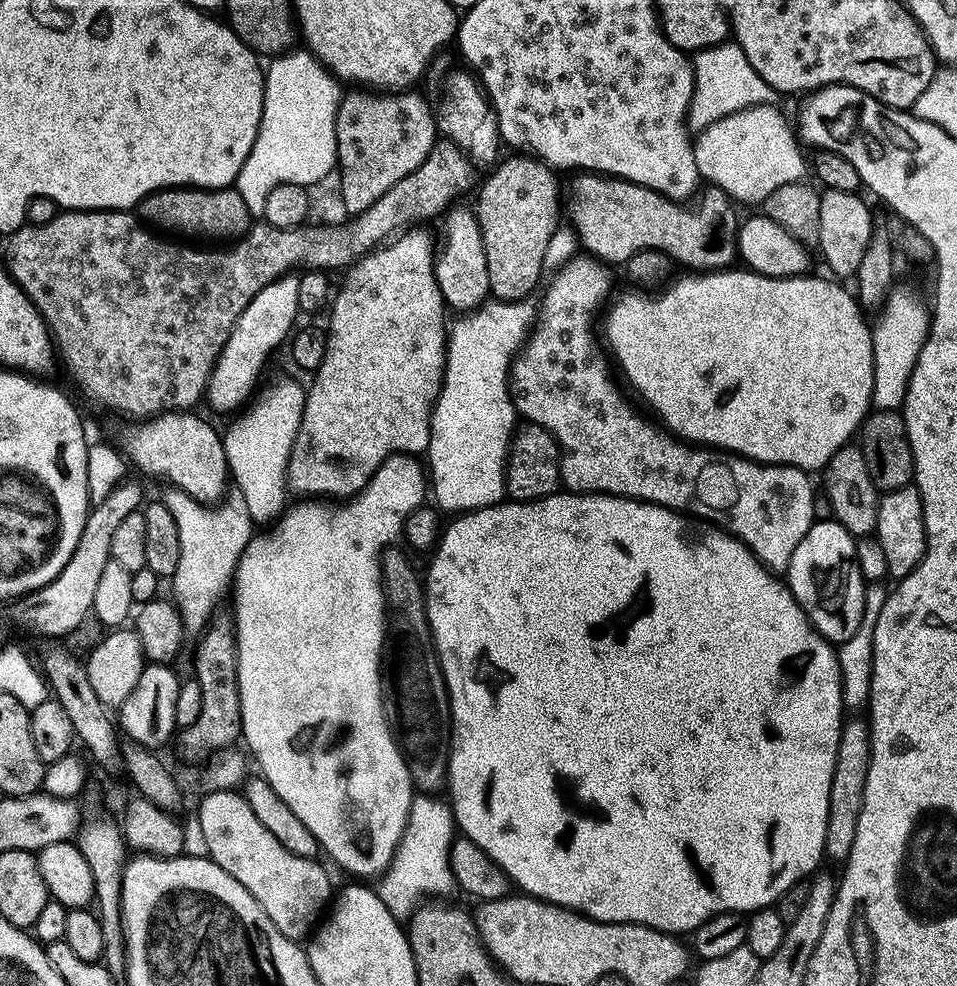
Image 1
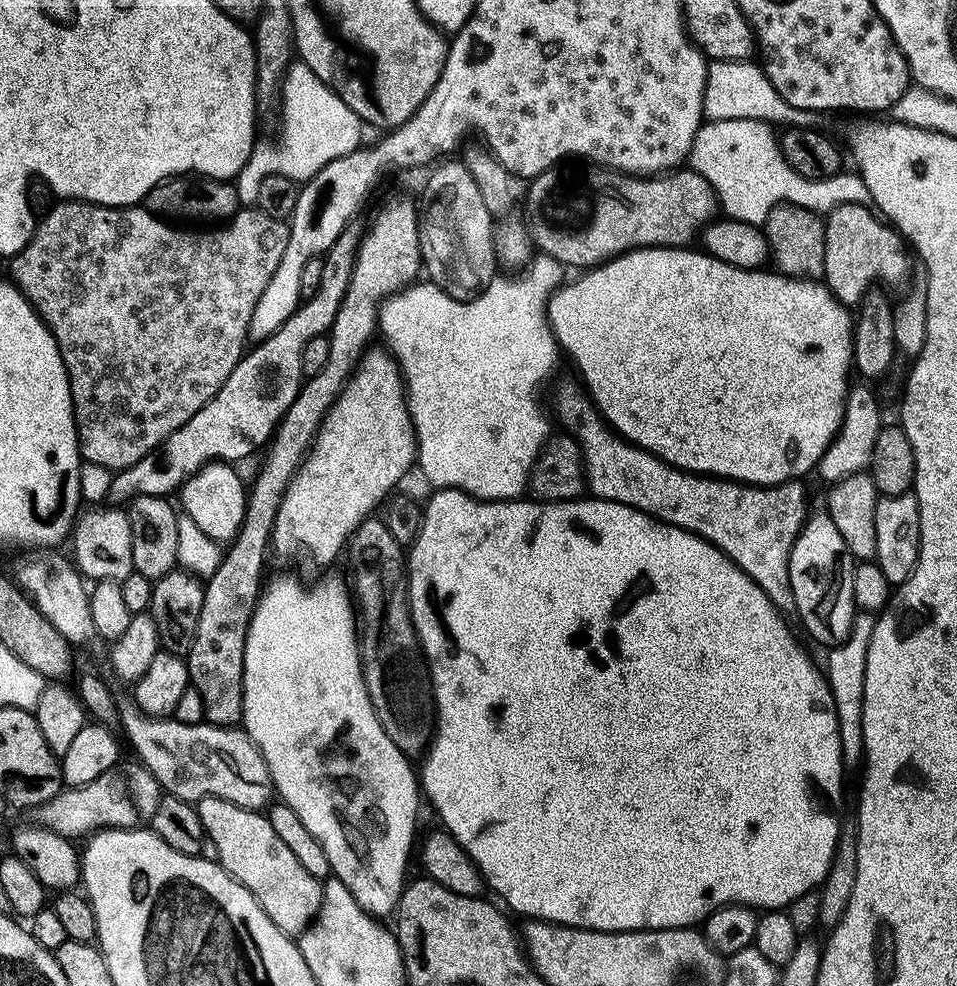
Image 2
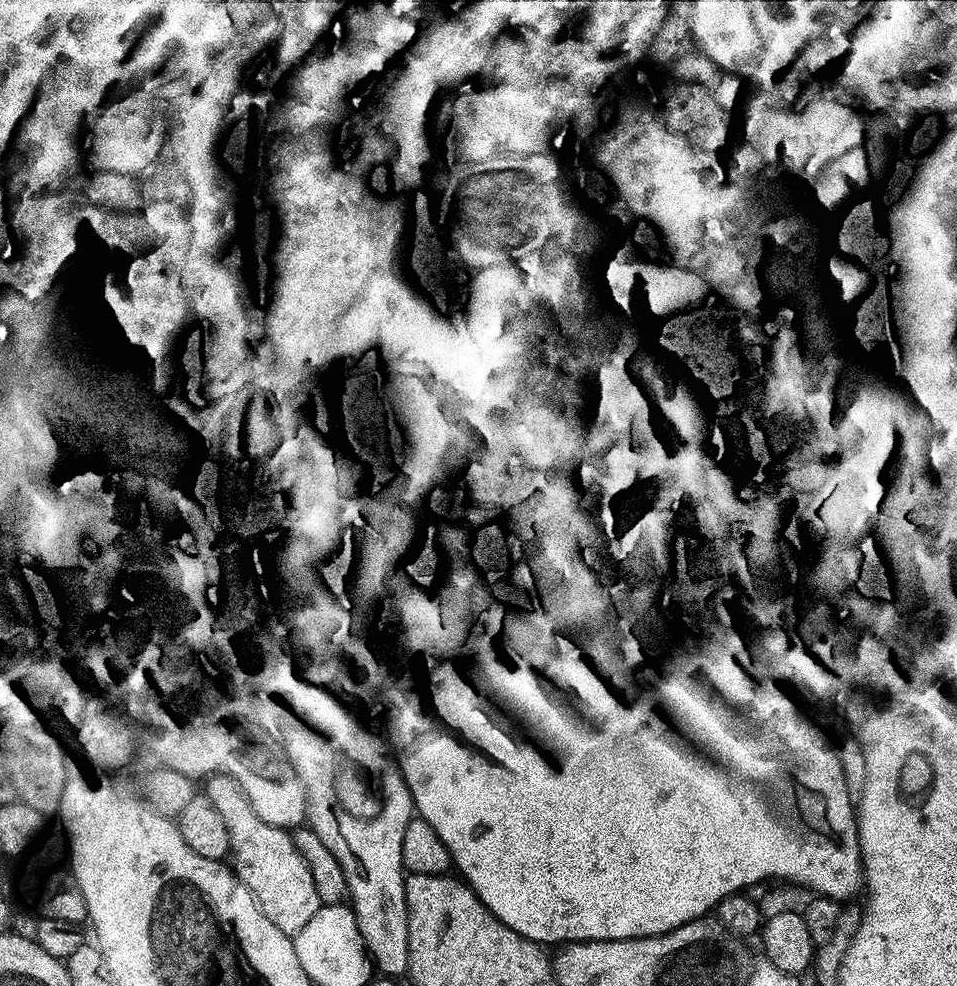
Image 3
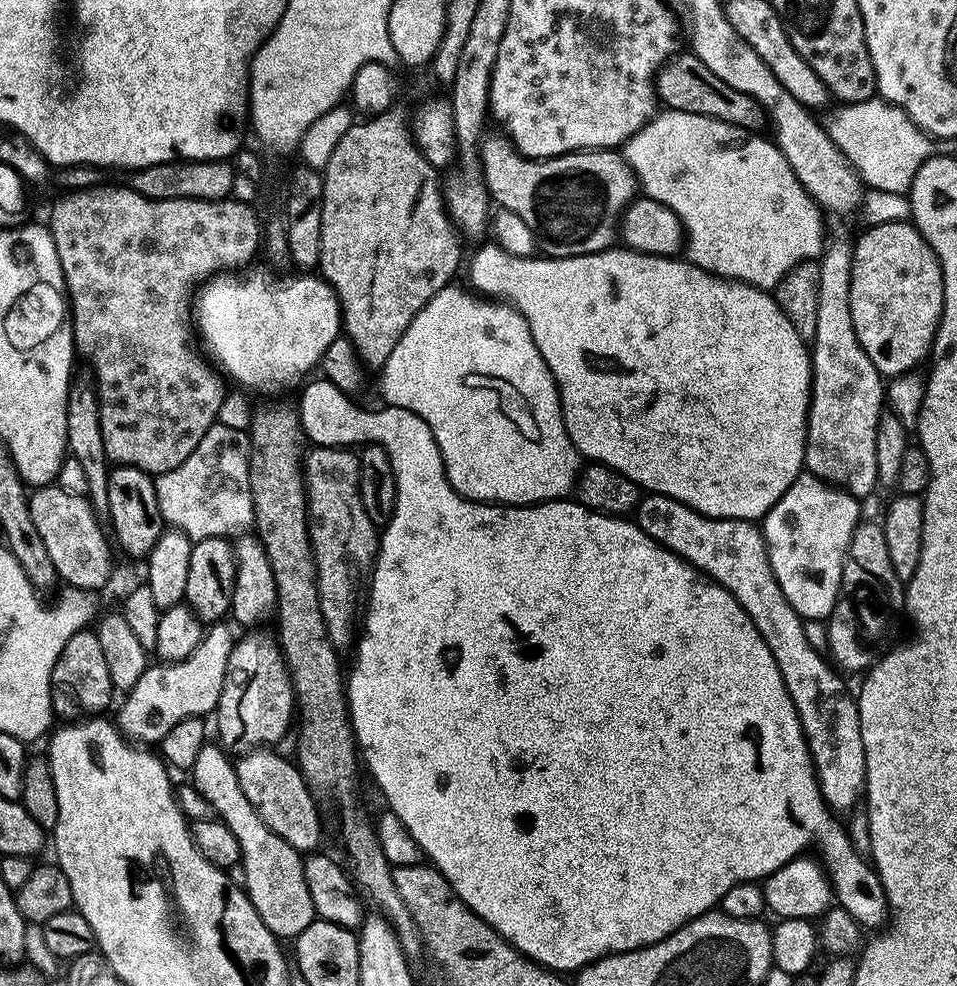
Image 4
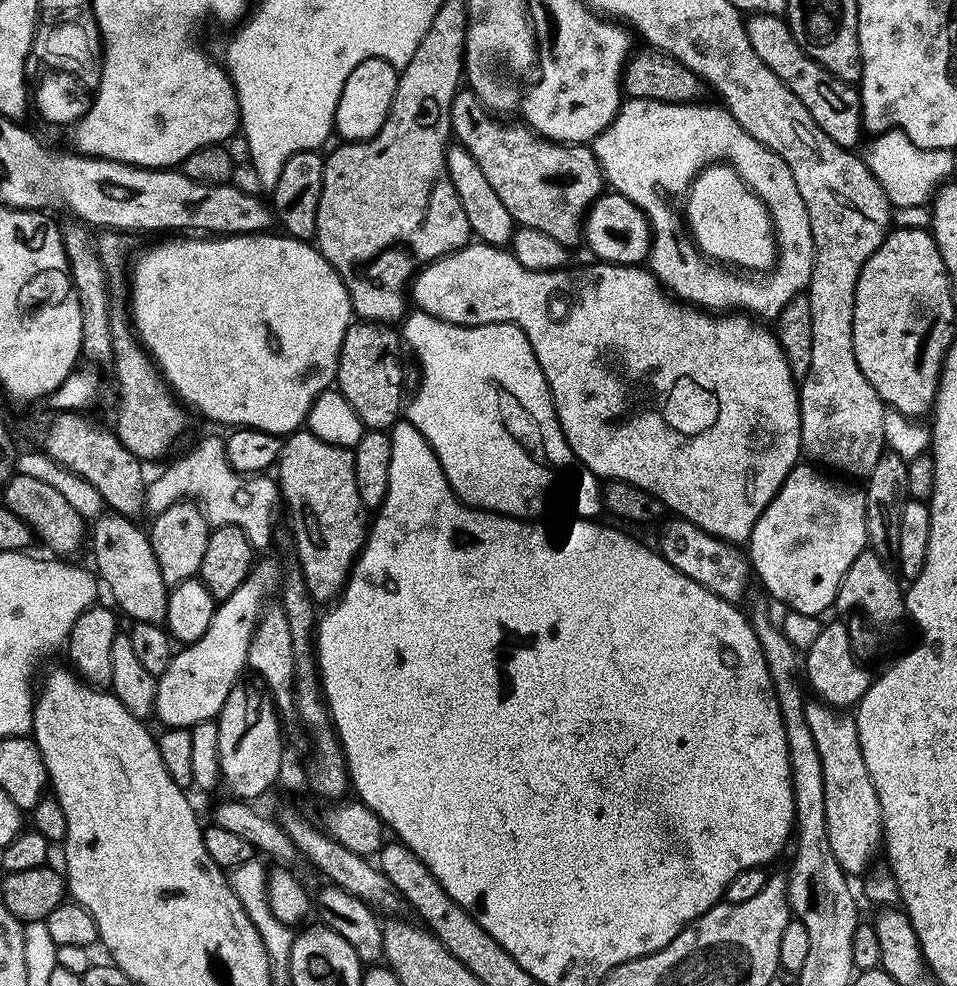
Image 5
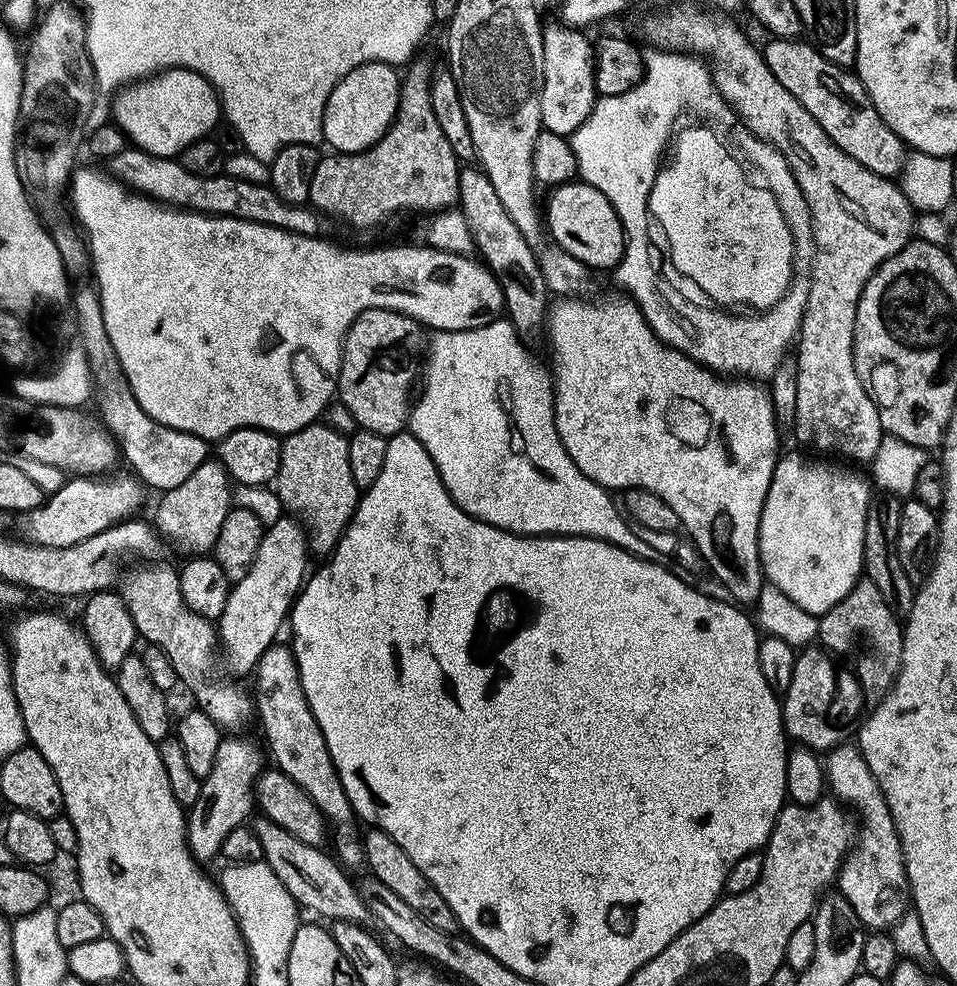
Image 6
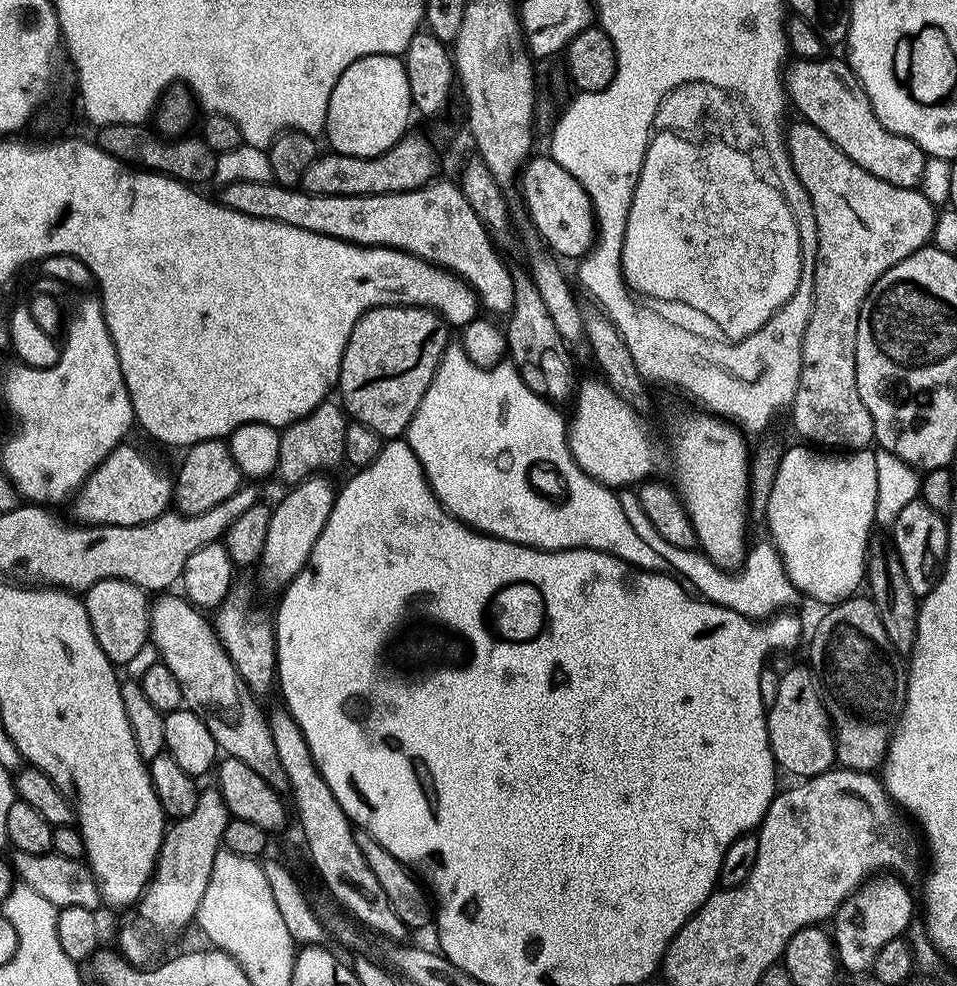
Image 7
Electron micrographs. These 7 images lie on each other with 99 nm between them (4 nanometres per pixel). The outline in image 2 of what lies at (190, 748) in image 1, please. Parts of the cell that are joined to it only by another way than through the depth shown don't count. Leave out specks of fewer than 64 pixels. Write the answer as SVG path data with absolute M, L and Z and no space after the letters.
M244 516L235 540L227 545L220 557L218 570L207 577L202 598L202 614L198 614L198 630L194 630L194 646L187 654L190 687L202 694L204 718L207 723L223 728L239 725L244 719L244 651L256 603L260 600L264 563L270 560L270 541L276 516Z

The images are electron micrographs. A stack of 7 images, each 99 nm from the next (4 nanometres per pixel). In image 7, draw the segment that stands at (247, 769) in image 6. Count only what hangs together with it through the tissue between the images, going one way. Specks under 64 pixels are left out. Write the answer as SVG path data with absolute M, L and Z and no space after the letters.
M212 786L200 792L198 806L194 806L186 818L175 821L165 831L156 871L138 901L140 920L152 936L144 936L143 930L132 924L126 925L120 932L118 952L129 963L137 966L151 965L160 952L160 940L156 936L176 936L188 923L191 925L195 921L196 911L200 908L206 886L210 882L210 874L214 870L214 858L222 850L229 819L228 806L219 787Z

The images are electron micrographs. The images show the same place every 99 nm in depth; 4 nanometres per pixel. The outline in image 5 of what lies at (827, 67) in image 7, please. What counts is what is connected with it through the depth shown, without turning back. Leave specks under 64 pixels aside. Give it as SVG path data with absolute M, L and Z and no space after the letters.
M755 13L747 17L746 27L750 46L754 46L758 58L762 58L766 66L770 66L770 70L774 70L774 74L778 74L778 78L782 78L782 82L796 95L798 102L810 110L810 118L822 126L826 138L838 142L838 146L843 148L855 149L864 128L859 91L809 57L788 29L788 21L783 15Z

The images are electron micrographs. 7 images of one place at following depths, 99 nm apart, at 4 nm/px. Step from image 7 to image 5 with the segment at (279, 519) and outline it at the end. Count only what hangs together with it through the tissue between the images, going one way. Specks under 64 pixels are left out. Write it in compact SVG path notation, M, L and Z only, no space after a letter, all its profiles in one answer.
M268 560L262 561L261 564L259 561L248 573L248 576L242 582L242 586L238 586L238 590L234 590L234 594L230 594L230 598L217 603L216 613L214 618L210 618L210 626L206 629L206 634L202 634L202 638L198 642L183 645L173 655L170 666L156 682L154 716L155 719L161 720L161 725L164 728L186 728L191 730L195 724L215 720L219 716L230 690L243 677L240 675L246 672L248 668L248 651L250 650L250 642L256 624L260 620L260 613L266 607L266 601L269 599L267 596L271 592L273 595L277 591L281 580L282 571L280 572L278 565L271 564Z

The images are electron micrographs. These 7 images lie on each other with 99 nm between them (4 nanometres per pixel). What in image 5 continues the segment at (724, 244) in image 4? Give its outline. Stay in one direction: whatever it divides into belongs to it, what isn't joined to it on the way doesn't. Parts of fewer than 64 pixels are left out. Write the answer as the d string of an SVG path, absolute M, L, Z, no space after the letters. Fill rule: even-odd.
M625 99L620 105L620 113L613 118L610 127L591 141L590 147L606 174L611 191L621 192L646 214L648 226L652 230L650 271L677 301L701 310L743 310L756 318L774 318L783 310L786 302L801 295L812 281L816 247L810 231L809 211L806 210L802 194L798 194L798 186L794 182L790 166L778 154L746 134L746 130L742 130L740 123L728 113L727 108L715 108L712 104L704 103L663 104L657 100ZM721 162L729 164L744 179L744 183L766 205L772 219L772 231L776 234L776 262L767 274L759 278L741 274L731 267L721 266L717 261L708 259L692 243L682 219L680 207L697 174L708 165Z

